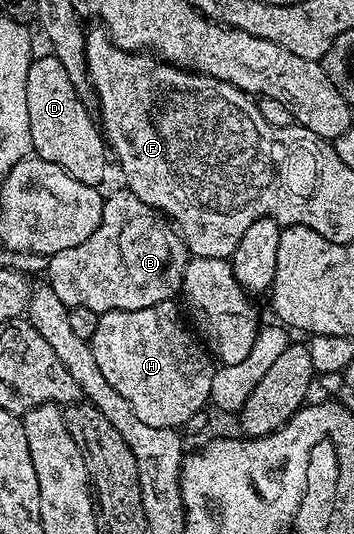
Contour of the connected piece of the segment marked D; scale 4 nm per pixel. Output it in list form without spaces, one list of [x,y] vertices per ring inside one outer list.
[[[51,53],[38,54],[27,69],[27,117],[36,158],[59,165],[59,169],[71,173],[75,181],[83,181],[83,185],[97,187],[105,179],[107,140],[95,119],[93,124],[89,110],[75,85],[71,85],[63,61]]]

